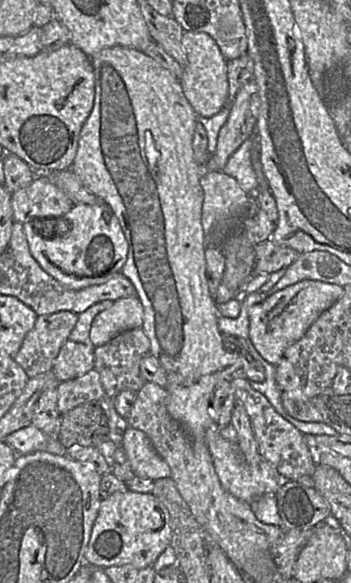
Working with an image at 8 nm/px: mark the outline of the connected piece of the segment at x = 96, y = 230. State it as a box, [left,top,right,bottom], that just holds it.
[22,205,128,290]

